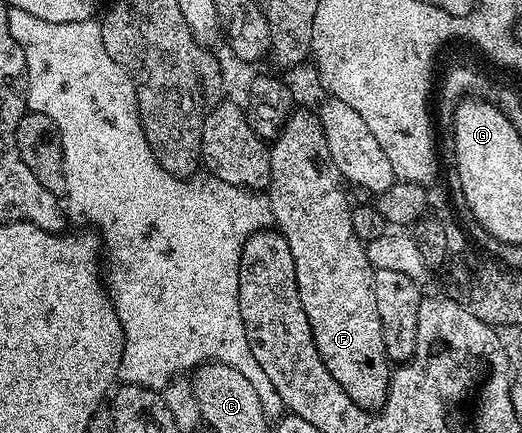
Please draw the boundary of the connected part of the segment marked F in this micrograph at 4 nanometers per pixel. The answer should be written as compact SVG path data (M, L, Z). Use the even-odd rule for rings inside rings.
M302 107L296 108L292 112L291 117L284 123L279 136L274 138L271 150L271 179L267 182L265 196L269 207L271 208L271 219L274 228L289 243L289 251L293 255L293 267L295 268L295 278L297 279L297 287L299 288L299 298L301 299L301 307L305 311L305 315L309 319L309 327L313 331L313 339L317 343L317 351L321 355L321 359L325 363L325 367L329 367L329 375L333 375L333 379L337 379L337 383L341 383L341 387L345 391L345 395L349 395L349 399L353 399L355 403L362 409L370 409L378 411L383 408L387 401L387 388L391 382L392 366L387 359L387 348L385 347L385 335L381 327L381 315L377 311L377 294L373 291L373 279L375 278L375 270L371 268L369 259L367 258L367 247L363 240L357 235L357 231L353 231L353 219L351 218L352 202L347 202L347 193L345 182L339 176L337 167L331 161L329 155L329 147L325 143L325 135L323 128L319 122L318 112Z

